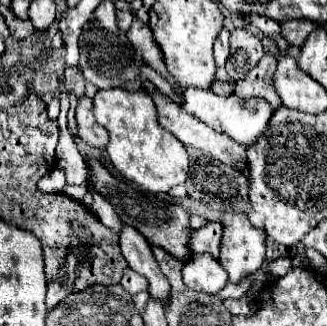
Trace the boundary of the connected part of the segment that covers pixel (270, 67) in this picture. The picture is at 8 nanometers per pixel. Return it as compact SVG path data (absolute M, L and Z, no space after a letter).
M264 55L260 59L260 63L242 79L236 83L236 95L238 97L262 97L266 101L270 101L270 105L274 109L278 109L280 97L274 89L274 73L278 67L278 59L274 55Z

